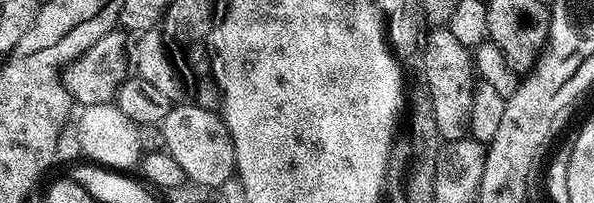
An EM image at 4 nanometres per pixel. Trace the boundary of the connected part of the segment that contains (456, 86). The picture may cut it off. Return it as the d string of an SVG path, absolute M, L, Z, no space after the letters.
M448 26L432 28L431 34L437 38L437 48L425 55L425 83L429 86L429 98L435 101L437 134L445 141L464 139L469 135L471 93L475 82L473 52L452 35Z

